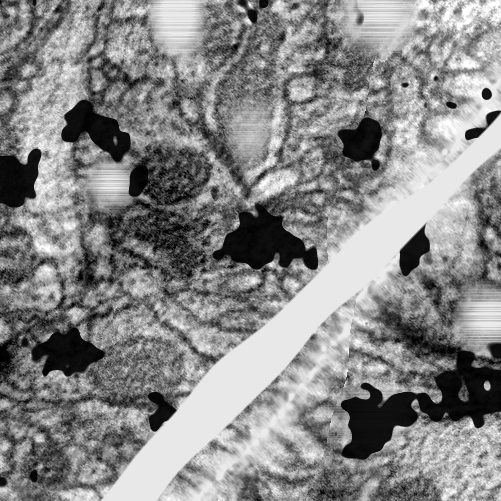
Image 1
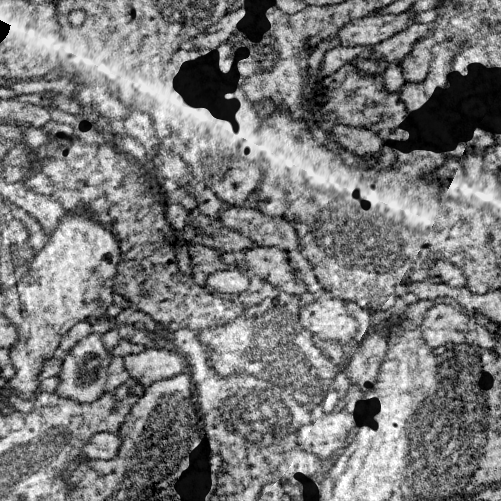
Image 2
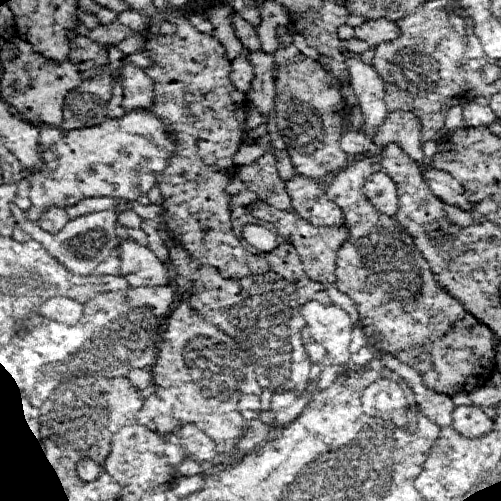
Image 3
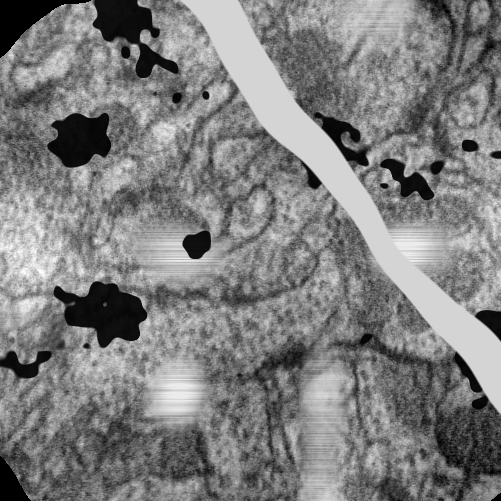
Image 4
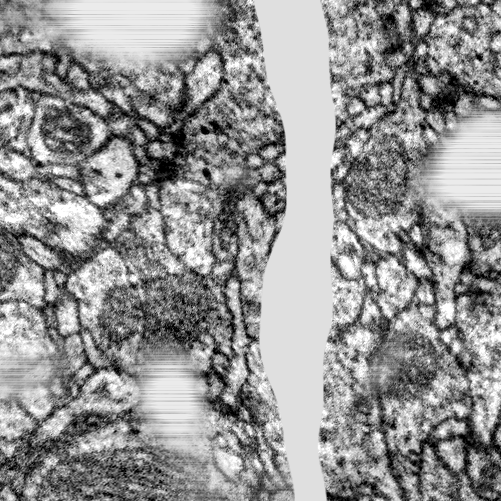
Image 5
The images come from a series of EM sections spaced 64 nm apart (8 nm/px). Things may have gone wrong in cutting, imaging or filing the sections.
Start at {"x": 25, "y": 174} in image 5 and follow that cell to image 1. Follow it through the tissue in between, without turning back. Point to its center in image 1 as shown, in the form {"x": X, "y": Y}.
{"x": 300, "y": 88}

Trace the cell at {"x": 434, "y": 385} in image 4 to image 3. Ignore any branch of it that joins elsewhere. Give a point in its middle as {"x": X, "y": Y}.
{"x": 142, "y": 379}

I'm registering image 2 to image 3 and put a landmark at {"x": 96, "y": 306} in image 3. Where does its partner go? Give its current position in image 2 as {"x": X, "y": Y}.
{"x": 124, "y": 425}

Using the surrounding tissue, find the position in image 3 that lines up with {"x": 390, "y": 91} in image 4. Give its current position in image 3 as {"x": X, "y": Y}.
{"x": 405, "y": 325}

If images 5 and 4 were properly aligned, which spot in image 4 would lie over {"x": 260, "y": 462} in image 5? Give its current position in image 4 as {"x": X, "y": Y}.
{"x": 457, "y": 72}

